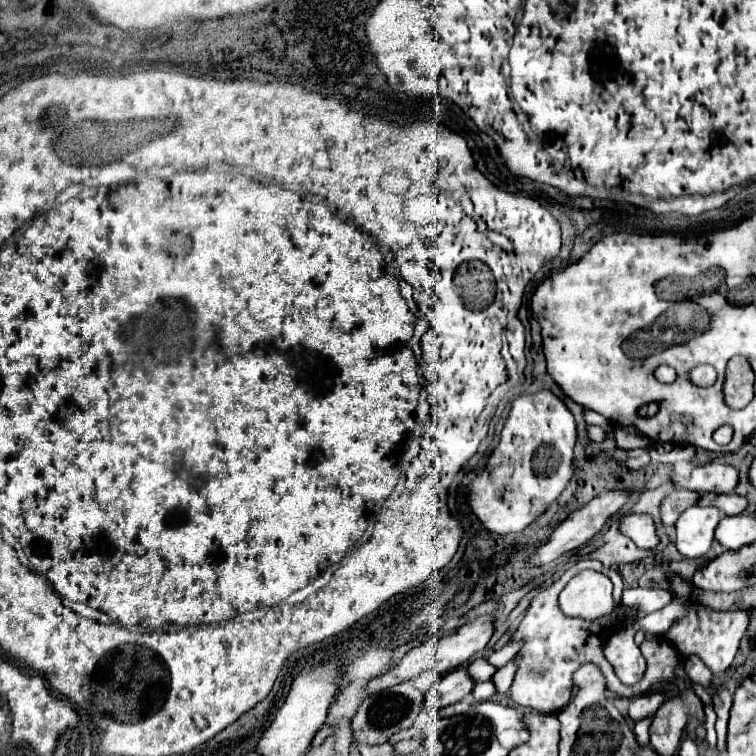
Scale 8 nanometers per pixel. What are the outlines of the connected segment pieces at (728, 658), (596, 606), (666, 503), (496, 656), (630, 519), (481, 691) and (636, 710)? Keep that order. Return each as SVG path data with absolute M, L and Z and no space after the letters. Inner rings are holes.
M692 603L688 607L688 615L684 619L680 619L666 633L666 637L678 647L678 651L698 655L714 675L722 675L730 667L730 663L738 651L738 643L746 633L746 625L748 625L748 613L746 611L722 613L722 611L710 611L710 609L704 609L696 603Z
M600 572L578 573L560 593L560 609L568 617L598 619L614 609L613 584Z
M674 489L664 501L662 501L662 523L674 525L678 517L692 505L696 505L700 499L700 493L690 493L688 489Z
M506 643L502 649L494 651L494 653L488 657L488 663L494 665L496 669L500 669L500 667L504 667L504 665L518 653L520 647L522 647L522 643Z
M622 515L620 529L642 549L654 549L660 543L658 523L650 515Z
M492 681L478 683L478 685L474 687L474 691L472 691L472 697L474 697L476 703L482 703L482 701L486 701L486 699L492 697L492 695L494 695L494 683L492 683Z
M658 691L658 693L650 693L650 695L644 695L644 697L638 697L630 703L630 717L634 721L640 721L640 719L646 719L646 717L652 717L658 707L662 705L664 701L664 693Z

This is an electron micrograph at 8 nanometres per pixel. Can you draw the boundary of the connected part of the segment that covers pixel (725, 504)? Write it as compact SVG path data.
M728 493L728 495L720 495L714 505L722 509L726 515L740 515L748 507L748 501L736 493Z

